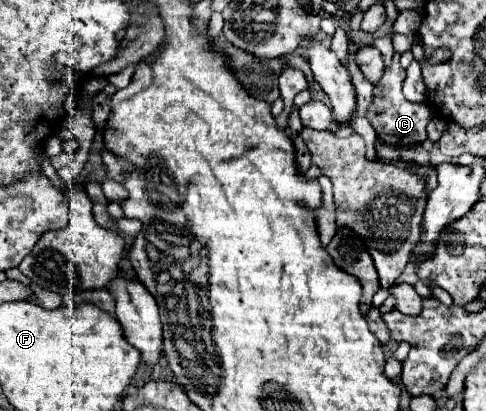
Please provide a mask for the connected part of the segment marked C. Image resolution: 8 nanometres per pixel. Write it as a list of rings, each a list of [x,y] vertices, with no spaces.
[[[394,53],[392,63],[384,69],[384,75],[380,81],[374,85],[372,91],[372,105],[366,113],[370,125],[376,131],[376,137],[382,143],[394,145],[394,147],[410,147],[426,141],[426,125],[430,121],[430,107],[426,103],[410,103],[402,95],[402,81],[406,77],[406,71],[400,67],[400,55]]]

